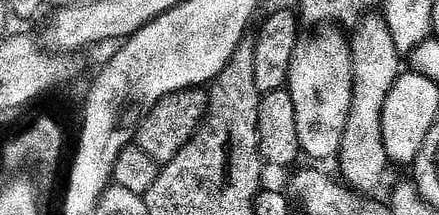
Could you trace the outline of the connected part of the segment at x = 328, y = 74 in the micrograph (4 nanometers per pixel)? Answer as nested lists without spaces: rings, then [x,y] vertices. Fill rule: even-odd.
[[[324,25],[317,35],[301,38],[292,50],[286,90],[294,105],[301,152],[312,159],[339,156],[345,121],[352,104],[350,43],[336,25]]]

